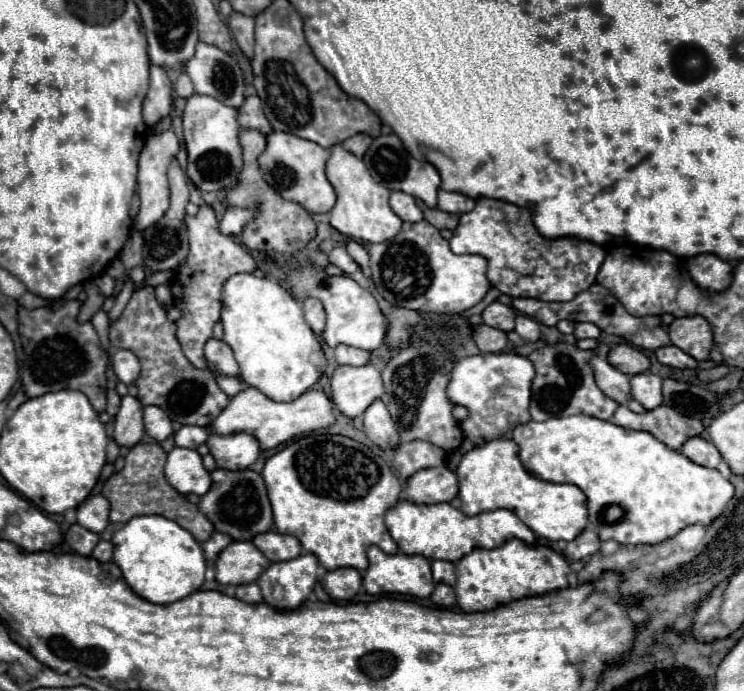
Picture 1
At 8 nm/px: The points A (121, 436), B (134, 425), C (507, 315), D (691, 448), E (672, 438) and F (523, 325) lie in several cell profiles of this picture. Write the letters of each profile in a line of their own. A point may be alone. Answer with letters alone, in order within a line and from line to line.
A B
C
D
E
F

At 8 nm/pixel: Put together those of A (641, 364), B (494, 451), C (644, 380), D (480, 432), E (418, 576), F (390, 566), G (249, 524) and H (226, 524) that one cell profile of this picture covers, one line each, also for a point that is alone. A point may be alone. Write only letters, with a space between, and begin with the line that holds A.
A
B
C
D
E F
G H

